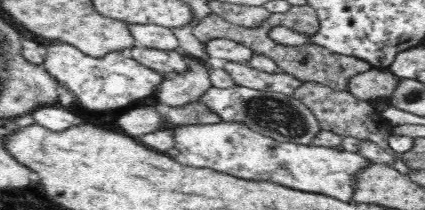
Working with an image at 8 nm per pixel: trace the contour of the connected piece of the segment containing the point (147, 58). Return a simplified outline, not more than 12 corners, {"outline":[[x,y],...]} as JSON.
{"outline":[[133,46],[127,54],[163,75],[183,73],[184,55],[175,50]]}

